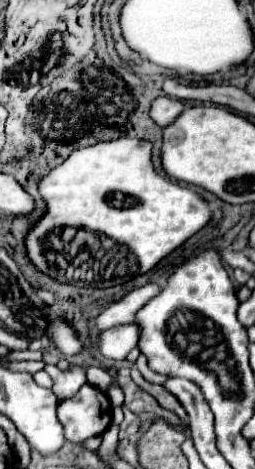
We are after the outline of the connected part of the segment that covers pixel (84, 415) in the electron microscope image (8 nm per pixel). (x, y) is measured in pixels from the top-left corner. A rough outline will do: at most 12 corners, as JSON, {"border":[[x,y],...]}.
{"border":[[84,384],[56,408],[72,444],[112,422],[108,396]]}

